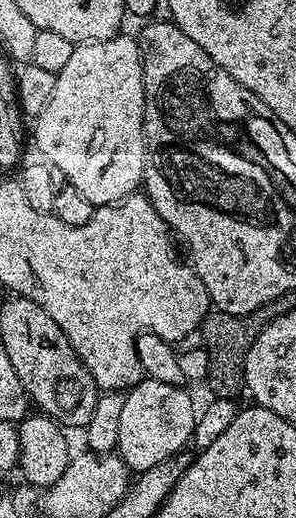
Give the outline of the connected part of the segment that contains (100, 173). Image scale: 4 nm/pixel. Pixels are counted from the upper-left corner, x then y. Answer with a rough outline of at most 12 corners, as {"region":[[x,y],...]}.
{"region":[[75,44],[32,140],[96,207],[143,184],[142,60]]}

